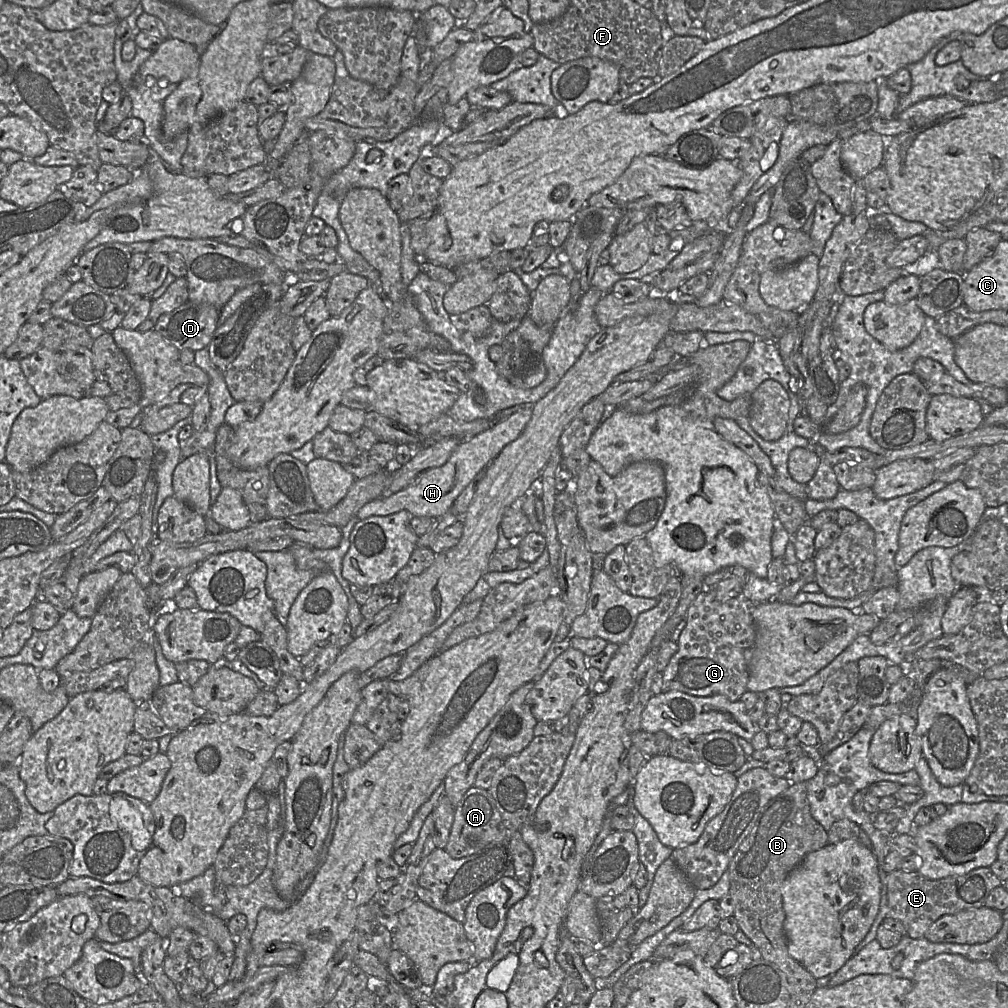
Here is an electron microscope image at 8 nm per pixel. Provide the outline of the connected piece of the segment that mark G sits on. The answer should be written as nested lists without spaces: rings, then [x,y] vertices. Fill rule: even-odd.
[[[714,591],[701,592],[688,609],[686,626],[678,643],[678,651],[663,671],[663,692],[680,691],[693,696],[724,695],[738,701],[747,691],[749,650],[756,631],[753,620],[755,604],[744,595],[719,601]]]

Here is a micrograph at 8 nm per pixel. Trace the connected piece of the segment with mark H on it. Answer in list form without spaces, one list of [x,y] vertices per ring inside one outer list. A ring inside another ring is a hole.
[[[533,408],[521,409],[505,419],[493,420],[494,423],[487,430],[462,440],[445,464],[439,467],[431,468],[426,472],[418,475],[412,483],[404,489],[390,495],[389,497],[375,499],[364,506],[357,512],[358,520],[363,520],[371,516],[388,516],[401,510],[409,512],[413,517],[429,517],[435,519],[448,512],[459,494],[474,479],[474,477],[502,451],[509,443],[516,440],[527,423],[531,419]]]

